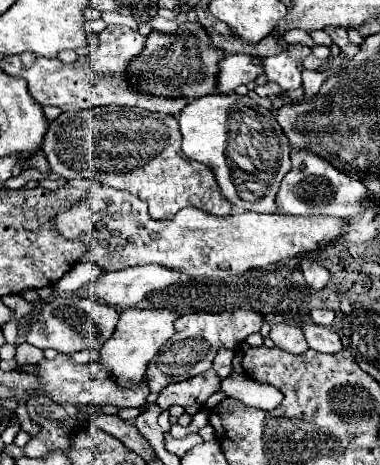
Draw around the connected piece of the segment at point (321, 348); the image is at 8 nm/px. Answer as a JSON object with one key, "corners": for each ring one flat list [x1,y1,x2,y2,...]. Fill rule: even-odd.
{"corners":[[314,322,310,324,304,324,302,326,302,332,304,332,304,338,308,342,308,346,316,352,324,352,324,354,334,354,334,352,340,352,342,350,342,344,340,344,340,336,326,328,326,326,318,326]]}

